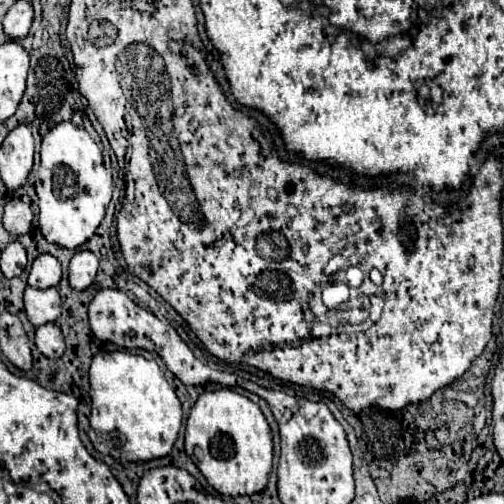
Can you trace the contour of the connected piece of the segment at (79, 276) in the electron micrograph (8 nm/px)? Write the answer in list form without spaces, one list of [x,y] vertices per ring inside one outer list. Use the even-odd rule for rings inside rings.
[[[78,250],[70,260],[70,286],[86,290],[98,270],[98,258],[90,250]]]

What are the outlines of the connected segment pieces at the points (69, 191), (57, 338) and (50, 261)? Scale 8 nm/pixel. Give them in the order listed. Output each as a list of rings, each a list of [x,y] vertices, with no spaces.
[[[72,122],[56,124],[42,140],[42,164],[40,164],[40,182],[42,188],[38,190],[38,206],[40,206],[40,232],[48,242],[54,242],[64,248],[78,248],[82,246],[98,228],[106,214],[106,206],[112,200],[112,176],[108,174],[102,162],[102,150],[90,138],[90,134],[82,126],[74,126]]]
[[[42,324],[36,328],[34,344],[46,358],[60,358],[64,354],[64,336],[58,324]]]
[[[52,254],[36,256],[28,276],[28,284],[34,288],[50,288],[58,286],[58,282],[60,282],[60,262]]]

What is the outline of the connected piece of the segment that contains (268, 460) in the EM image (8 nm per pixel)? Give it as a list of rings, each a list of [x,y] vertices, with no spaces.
[[[230,388],[204,392],[188,416],[186,454],[222,496],[258,494],[266,488],[272,470],[272,432],[258,404],[244,394]]]

